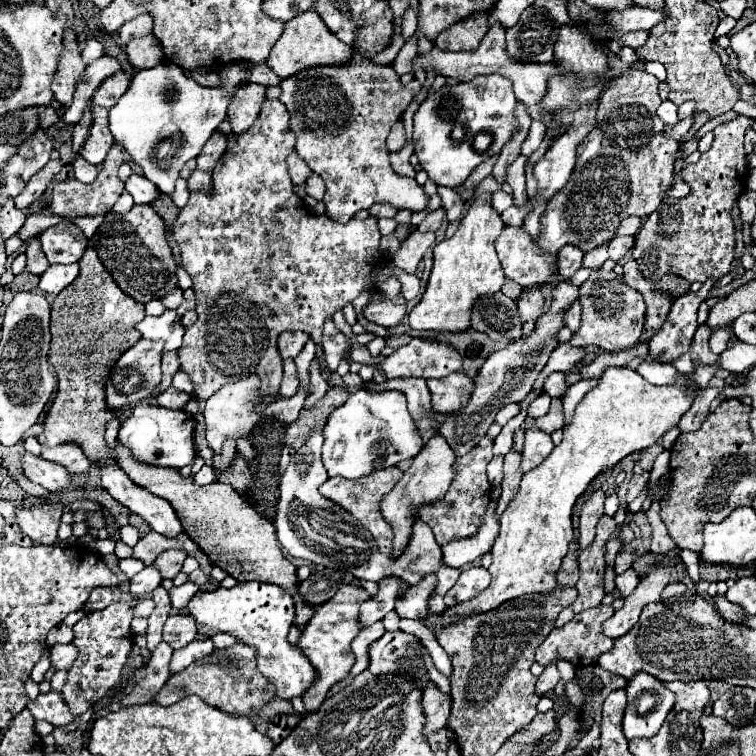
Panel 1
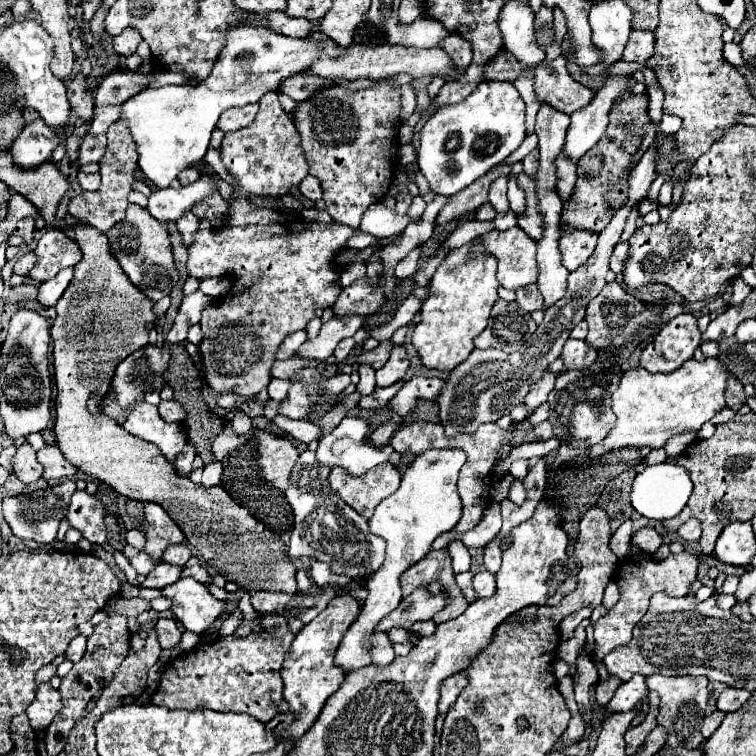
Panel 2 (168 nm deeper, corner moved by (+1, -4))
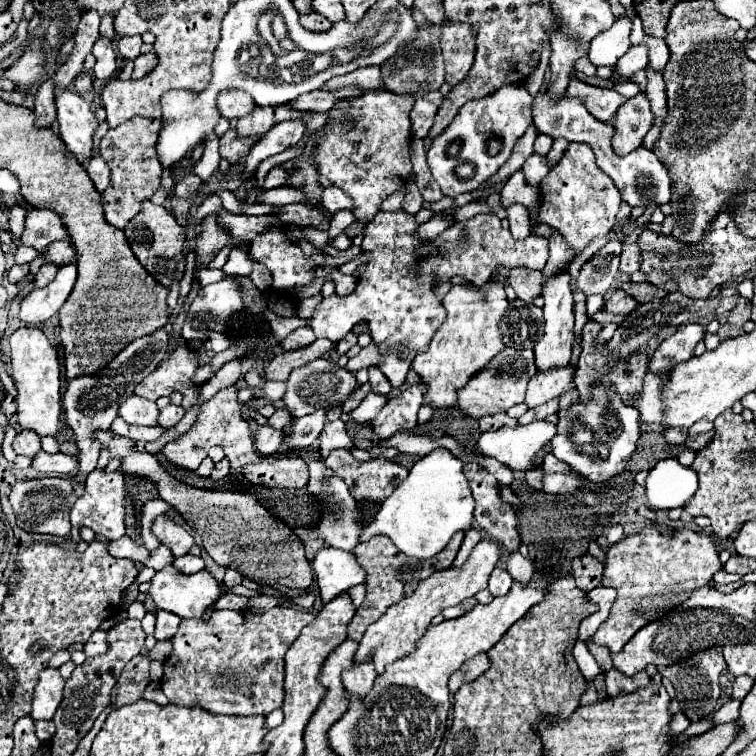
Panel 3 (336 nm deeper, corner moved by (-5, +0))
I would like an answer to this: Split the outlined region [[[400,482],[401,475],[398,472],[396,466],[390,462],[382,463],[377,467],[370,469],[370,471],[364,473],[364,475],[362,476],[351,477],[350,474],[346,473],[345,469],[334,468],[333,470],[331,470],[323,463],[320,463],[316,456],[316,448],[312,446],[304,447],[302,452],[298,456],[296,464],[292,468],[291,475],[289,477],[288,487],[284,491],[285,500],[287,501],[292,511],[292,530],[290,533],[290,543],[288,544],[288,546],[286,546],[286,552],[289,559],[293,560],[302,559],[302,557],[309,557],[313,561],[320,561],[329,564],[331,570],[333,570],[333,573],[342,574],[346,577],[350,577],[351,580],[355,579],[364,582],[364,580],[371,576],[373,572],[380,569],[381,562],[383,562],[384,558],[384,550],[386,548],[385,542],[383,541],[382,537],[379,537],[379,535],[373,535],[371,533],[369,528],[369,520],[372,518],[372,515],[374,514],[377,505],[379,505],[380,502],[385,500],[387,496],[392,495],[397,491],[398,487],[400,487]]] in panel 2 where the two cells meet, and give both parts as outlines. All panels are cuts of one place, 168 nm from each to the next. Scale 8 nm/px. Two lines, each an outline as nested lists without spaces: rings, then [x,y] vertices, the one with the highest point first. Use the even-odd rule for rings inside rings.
[[[304,447],[284,491],[285,500],[292,511],[292,530],[286,552],[291,560],[309,557],[313,561],[329,564],[333,573],[364,582],[380,569],[385,542],[379,535],[371,533],[369,521],[331,491],[328,483],[330,473],[331,469],[318,461],[316,448]]]
[[[390,462],[382,463],[358,477],[351,477],[341,468],[334,468],[328,476],[331,491],[366,521],[372,518],[380,502],[397,491],[400,482],[401,475]]]

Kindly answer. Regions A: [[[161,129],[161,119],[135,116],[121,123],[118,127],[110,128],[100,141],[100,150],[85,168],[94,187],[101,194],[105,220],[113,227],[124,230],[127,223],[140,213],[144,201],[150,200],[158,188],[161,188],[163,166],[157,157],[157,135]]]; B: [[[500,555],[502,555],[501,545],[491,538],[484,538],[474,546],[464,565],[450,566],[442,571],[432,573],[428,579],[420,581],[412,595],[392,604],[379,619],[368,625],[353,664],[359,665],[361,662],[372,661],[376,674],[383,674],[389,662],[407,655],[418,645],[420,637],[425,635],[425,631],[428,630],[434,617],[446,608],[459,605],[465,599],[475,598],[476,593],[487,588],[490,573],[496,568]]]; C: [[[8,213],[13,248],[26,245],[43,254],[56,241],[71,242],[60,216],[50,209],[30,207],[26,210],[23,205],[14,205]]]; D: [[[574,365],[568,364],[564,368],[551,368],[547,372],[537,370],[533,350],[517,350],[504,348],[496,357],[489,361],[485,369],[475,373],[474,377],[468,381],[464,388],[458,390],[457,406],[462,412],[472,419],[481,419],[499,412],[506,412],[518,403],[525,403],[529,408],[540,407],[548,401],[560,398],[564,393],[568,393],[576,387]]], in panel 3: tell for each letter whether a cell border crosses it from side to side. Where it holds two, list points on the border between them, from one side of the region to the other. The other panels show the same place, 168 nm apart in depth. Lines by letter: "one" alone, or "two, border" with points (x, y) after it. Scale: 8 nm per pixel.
A: two, border (97, 155), (110, 169), (110, 182), (100, 193)
B: one
C: two, border (27, 210), (24, 217), (24, 229), (20, 239), (21, 244)
D: two, border (536, 369), (527, 383), (524, 401)

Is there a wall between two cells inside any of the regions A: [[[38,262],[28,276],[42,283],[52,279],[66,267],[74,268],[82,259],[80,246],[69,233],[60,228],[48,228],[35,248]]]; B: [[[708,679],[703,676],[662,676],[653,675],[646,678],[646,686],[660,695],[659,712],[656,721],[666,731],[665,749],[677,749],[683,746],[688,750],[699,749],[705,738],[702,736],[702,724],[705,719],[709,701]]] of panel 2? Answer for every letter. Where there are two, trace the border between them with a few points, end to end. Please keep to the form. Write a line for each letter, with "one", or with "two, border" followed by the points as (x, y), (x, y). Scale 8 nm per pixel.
A: one
B: one

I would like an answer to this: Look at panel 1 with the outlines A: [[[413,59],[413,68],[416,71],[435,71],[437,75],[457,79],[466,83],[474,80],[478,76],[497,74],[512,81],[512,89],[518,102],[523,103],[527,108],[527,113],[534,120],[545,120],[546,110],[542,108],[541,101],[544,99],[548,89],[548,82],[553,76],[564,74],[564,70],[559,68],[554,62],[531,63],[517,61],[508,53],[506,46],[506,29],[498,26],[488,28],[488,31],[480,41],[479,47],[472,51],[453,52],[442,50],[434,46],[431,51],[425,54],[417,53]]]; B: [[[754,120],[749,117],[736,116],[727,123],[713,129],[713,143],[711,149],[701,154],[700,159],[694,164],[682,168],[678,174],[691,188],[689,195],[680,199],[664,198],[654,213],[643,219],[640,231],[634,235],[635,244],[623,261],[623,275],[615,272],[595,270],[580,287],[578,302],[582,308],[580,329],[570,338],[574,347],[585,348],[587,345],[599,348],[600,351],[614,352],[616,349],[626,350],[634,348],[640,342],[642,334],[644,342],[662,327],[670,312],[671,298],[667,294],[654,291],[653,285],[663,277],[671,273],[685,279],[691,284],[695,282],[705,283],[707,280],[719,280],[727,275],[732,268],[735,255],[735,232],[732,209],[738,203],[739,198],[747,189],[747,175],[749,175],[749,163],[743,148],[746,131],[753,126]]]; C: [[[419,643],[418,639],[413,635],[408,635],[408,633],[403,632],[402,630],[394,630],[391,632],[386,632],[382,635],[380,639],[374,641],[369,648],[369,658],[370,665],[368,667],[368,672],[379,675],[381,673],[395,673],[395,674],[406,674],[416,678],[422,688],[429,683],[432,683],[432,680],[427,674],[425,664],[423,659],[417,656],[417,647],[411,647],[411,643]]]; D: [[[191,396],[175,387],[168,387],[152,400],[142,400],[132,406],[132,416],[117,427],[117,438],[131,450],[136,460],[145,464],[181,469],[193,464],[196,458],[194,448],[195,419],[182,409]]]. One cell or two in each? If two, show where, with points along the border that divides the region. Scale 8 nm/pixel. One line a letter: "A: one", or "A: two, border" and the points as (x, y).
A: one
B: two, border (622, 276), (621, 278), (628, 285), (638, 290), (644, 298), (646, 308), (643, 333)
C: one
D: two, border (152, 401), (165, 408), (181, 410)

